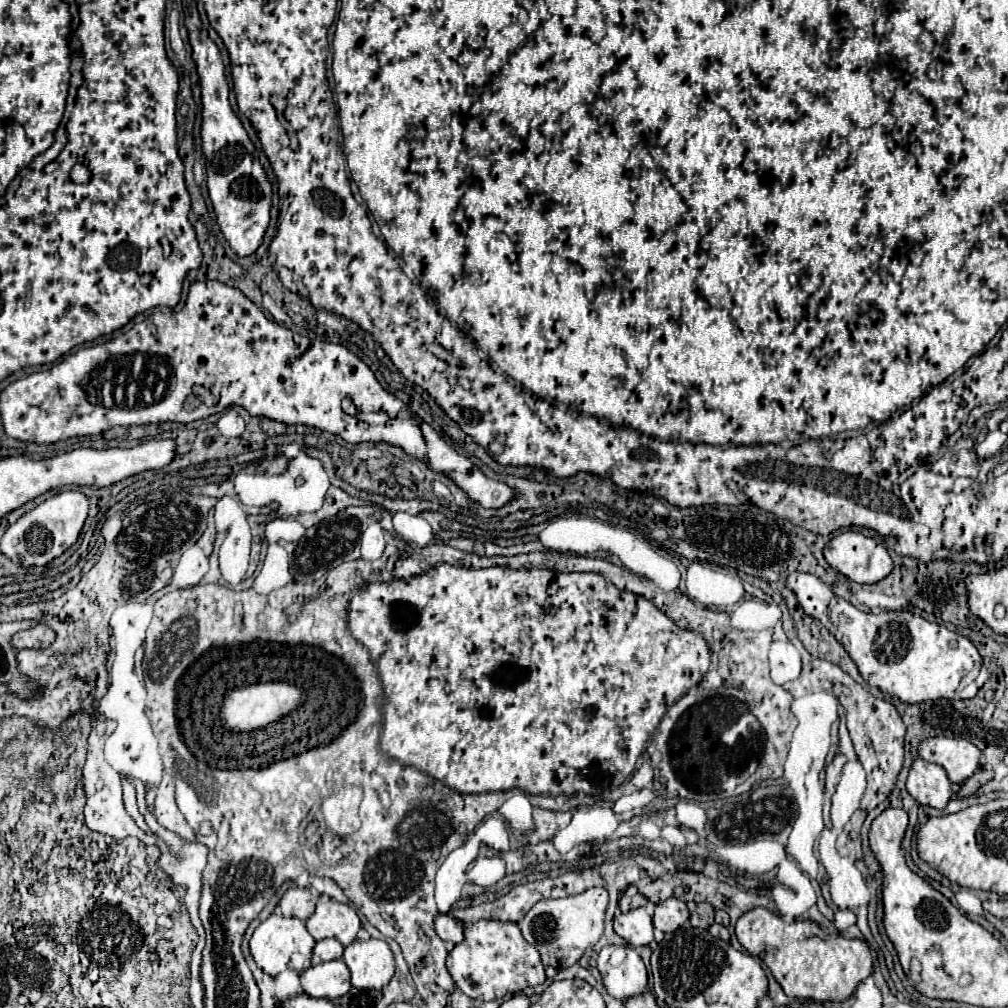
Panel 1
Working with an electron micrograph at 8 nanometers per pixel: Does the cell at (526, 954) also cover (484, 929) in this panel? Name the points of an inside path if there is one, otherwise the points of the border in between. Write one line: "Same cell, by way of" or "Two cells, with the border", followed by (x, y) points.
Same cell, by way of (513, 945)

